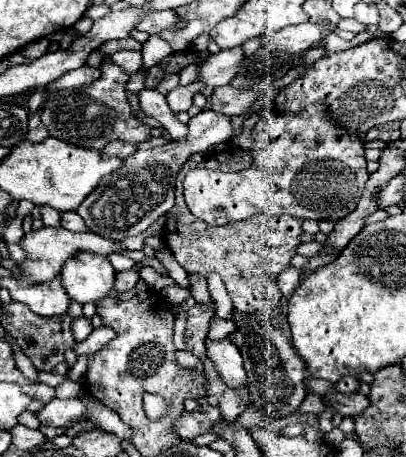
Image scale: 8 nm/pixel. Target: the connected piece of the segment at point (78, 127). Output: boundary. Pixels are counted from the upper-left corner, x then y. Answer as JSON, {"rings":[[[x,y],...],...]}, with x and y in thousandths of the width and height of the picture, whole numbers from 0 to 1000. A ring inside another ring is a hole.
{"rings":[[[264,127],[254,131],[249,153],[254,153],[249,171],[234,175],[229,184],[214,184],[204,201],[160,201],[160,197],[131,206],[116,201],[101,236],[101,267],[111,271],[111,280],[131,302],[145,302],[155,311],[214,328],[249,328],[278,306],[298,306],[318,315],[357,311],[367,302],[367,280],[323,254],[313,223],[308,184],[318,166]]]}

